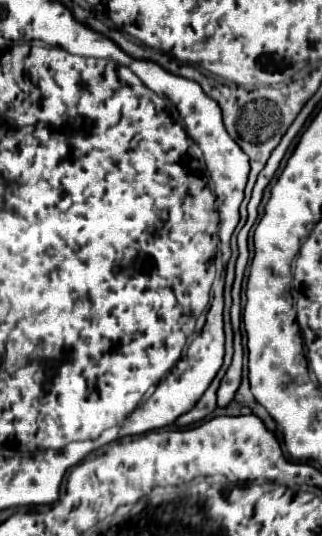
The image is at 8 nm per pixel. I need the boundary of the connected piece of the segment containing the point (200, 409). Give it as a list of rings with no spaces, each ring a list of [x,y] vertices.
[[[220,374],[212,380],[210,388],[204,392],[204,396],[198,400],[198,404],[196,404],[190,412],[182,414],[174,424],[176,424],[176,426],[190,426],[190,424],[200,422],[200,420],[204,420],[206,416],[210,416],[212,410],[216,408],[216,390],[218,390],[218,384],[220,384]]]

